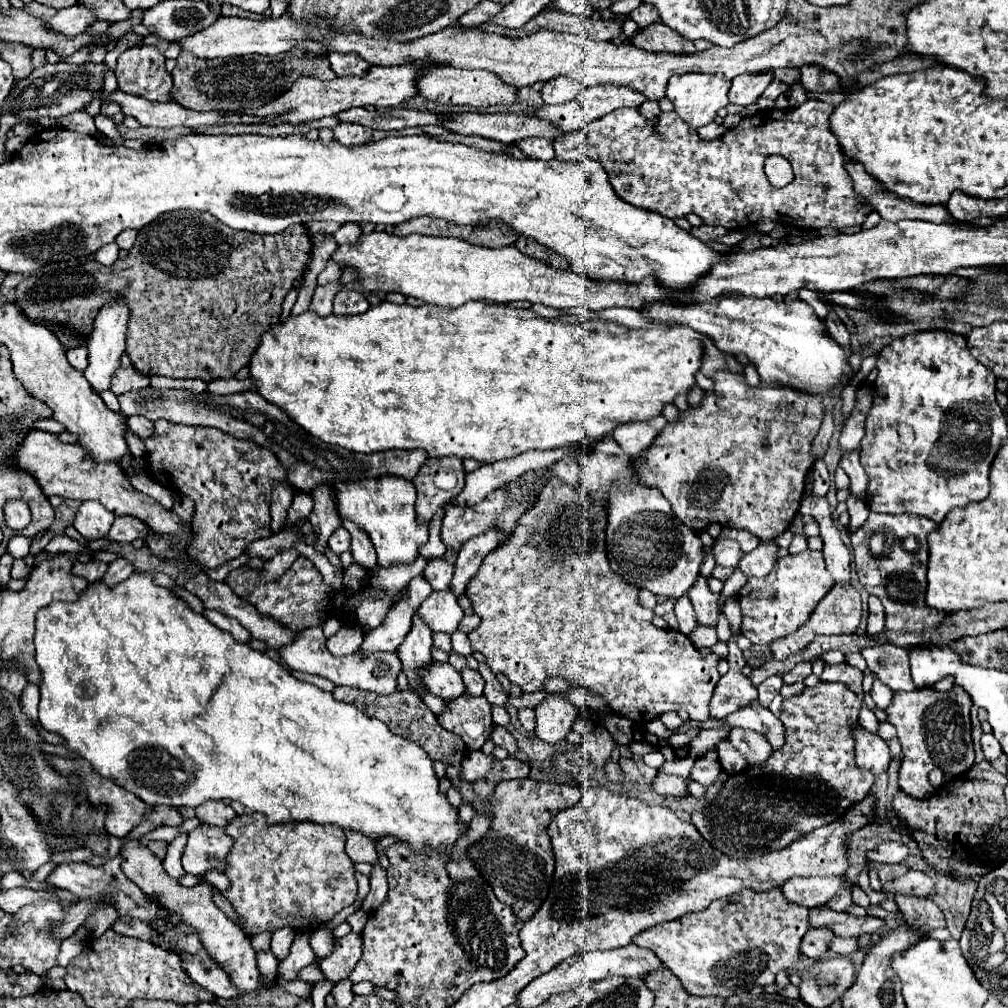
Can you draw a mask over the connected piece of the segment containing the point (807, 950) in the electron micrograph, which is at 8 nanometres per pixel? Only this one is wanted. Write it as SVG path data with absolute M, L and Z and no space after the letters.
M809 928L805 932L805 938L801 940L801 954L807 958L823 958L827 956L827 944L831 940L831 932L827 932L825 928Z

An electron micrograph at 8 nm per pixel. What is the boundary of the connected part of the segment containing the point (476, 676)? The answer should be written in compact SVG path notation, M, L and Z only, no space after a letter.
M465 668L461 672L463 676L463 684L465 684L465 692L471 694L471 696L481 696L483 694L483 688L485 688L485 680L481 678L481 674L477 670L471 670L471 668Z

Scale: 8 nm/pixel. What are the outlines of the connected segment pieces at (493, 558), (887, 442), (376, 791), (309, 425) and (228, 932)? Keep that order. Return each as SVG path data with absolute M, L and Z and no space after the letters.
M553 476L549 480L549 484L543 486L543 490L537 496L537 502L521 516L521 520L517 522L515 530L509 534L509 538L497 546L491 554L485 556L479 572L473 576L473 580L467 584L467 598L471 600L473 612L481 618L481 624L477 630L473 630L469 634L471 646L475 652L481 652L487 658L487 666L491 668L491 672L497 674L505 674L509 678L511 684L517 684L523 692L537 692L541 690L543 682L551 676L561 676L573 682L573 686L587 686L591 692L599 694L613 712L633 720L635 724L647 724L653 718L659 718L663 712L669 710L685 710L689 714L691 720L695 722L703 722L709 720L709 700L713 696L713 690L719 682L719 672L717 672L717 654L707 654L703 656L687 636L683 636L681 632L675 630L659 630L651 624L653 612L643 608L639 604L639 588L625 582L619 574L615 574L613 570L609 570L609 562L605 560L605 548L603 548L603 538L605 538L605 528L607 528L607 508L603 504L603 500L583 500L581 498L581 508L579 508L579 494L569 488L567 484L563 484L563 480L559 480L557 476Z
M923 330L923 332L913 332L903 338L893 340L889 346L885 346L879 352L877 358L877 378L875 378L875 402L869 408L867 422L865 422L865 436L861 440L861 466L865 468L865 474L869 478L867 486L867 504L871 512L881 512L881 514L915 514L915 516L925 516L933 522L943 522L945 516L953 508L963 508L971 502L985 500L989 494L989 468L995 458L995 452L999 450L999 444L1003 438L1007 438L1007 422L1005 422L1005 412L999 408L995 400L995 374L979 364L971 352L967 352L965 338L959 334L951 334L947 330Z
M131 574L121 584L109 588L107 584L91 582L75 602L51 602L37 612L37 632L35 632L35 662L41 670L41 702L39 702L39 724L47 732L55 732L65 738L65 748L87 758L93 768L115 780L121 788L139 796L145 804L157 806L189 806L195 808L209 800L237 800L253 812L267 816L269 824L279 822L317 822L317 824L337 824L341 828L351 828L363 832L369 838L397 836L407 842L415 852L421 852L425 844L439 848L447 858L455 840L467 830L459 824L457 810L439 794L439 780L433 772L433 762L417 744L391 734L387 724L377 718L369 718L353 704L335 700L329 692L319 690L313 684L301 682L291 676L281 664L271 660L267 654L253 650L249 644L237 642L229 632L213 626L205 616L195 614L185 600L181 600L171 590L157 586L149 574Z
M381 302L377 306L369 306L369 310L365 314L355 314L355 316L335 316L335 314L329 314L325 318L317 316L315 312L303 312L299 316L289 316L285 322L281 324L273 324L269 330L263 332L261 336L261 342L257 346L257 350L251 354L251 362L249 362L249 376L253 380L253 386L255 390L265 398L269 400L271 404L277 404L295 424L299 424L305 432L309 432L311 436L327 442L327 444L335 444L335 446L341 446L341 448L347 448L347 450L353 450L353 452L379 452L379 450L393 450L393 448L399 448L399 450L425 450L429 458L443 458L443 456L457 456L457 458L475 458L479 462L497 462L497 460L503 460L503 458L513 458L517 454L523 454L527 450L553 450L553 448L563 448L563 446L571 446L571 444L593 444L595 440L599 440L601 436L605 434L611 434L615 430L617 424L623 424L623 422L629 422L629 420L647 420L647 418L655 418L661 414L663 406L673 402L673 398L677 394L685 394L691 390L691 386L695 384L695 378L693 374L701 368L701 356L703 356L703 346L701 346L701 340L703 336L697 334L695 330L687 328L687 326L669 326L669 328L663 328L663 326L649 326L649 328L641 328L641 330L631 330L631 328L625 328L625 326L617 326L615 322L607 322L607 320L589 320L589 322L581 322L576 316L564 315L559 318L541 318L537 316L533 310L523 310L523 308L513 308L513 306L503 306L503 304L485 304L485 302L465 302L457 308L441 308L441 306L433 306L433 304L423 304L423 306L409 306L409 304L393 304L393 302Z
M129 838L121 844L119 848L119 856L121 856L121 870L123 874L133 880L145 894L157 894L161 904L167 906L173 912L179 912L183 916L183 920L187 920L187 924L191 924L205 948L209 950L209 954L215 958L217 964L221 964L227 974L231 976L231 980L237 984L241 994L253 992L259 986L259 970L257 970L257 962L255 962L255 950L251 946L251 940L241 932L239 926L235 926L213 902L213 892L209 884L197 884L193 888L185 888L181 886L177 880L173 880L171 876L165 874L161 860L143 844L139 844L139 840Z

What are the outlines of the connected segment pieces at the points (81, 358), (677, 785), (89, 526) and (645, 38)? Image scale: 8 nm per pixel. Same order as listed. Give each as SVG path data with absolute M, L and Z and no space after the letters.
M71 348L66 352L68 362L77 370L85 370L89 360L87 360L87 350L85 348Z
M657 774L653 780L653 790L661 796L685 796L687 794L687 778L679 776L667 776L667 774Z
M89 500L79 506L73 526L83 538L95 540L95 538L103 538L109 532L113 520L115 516L103 504Z
M661 22L651 24L645 30L639 30L631 42L647 52L673 52L673 54L695 54L713 46L707 40L693 40L693 42L685 40L683 36L679 36L675 30L667 28Z

